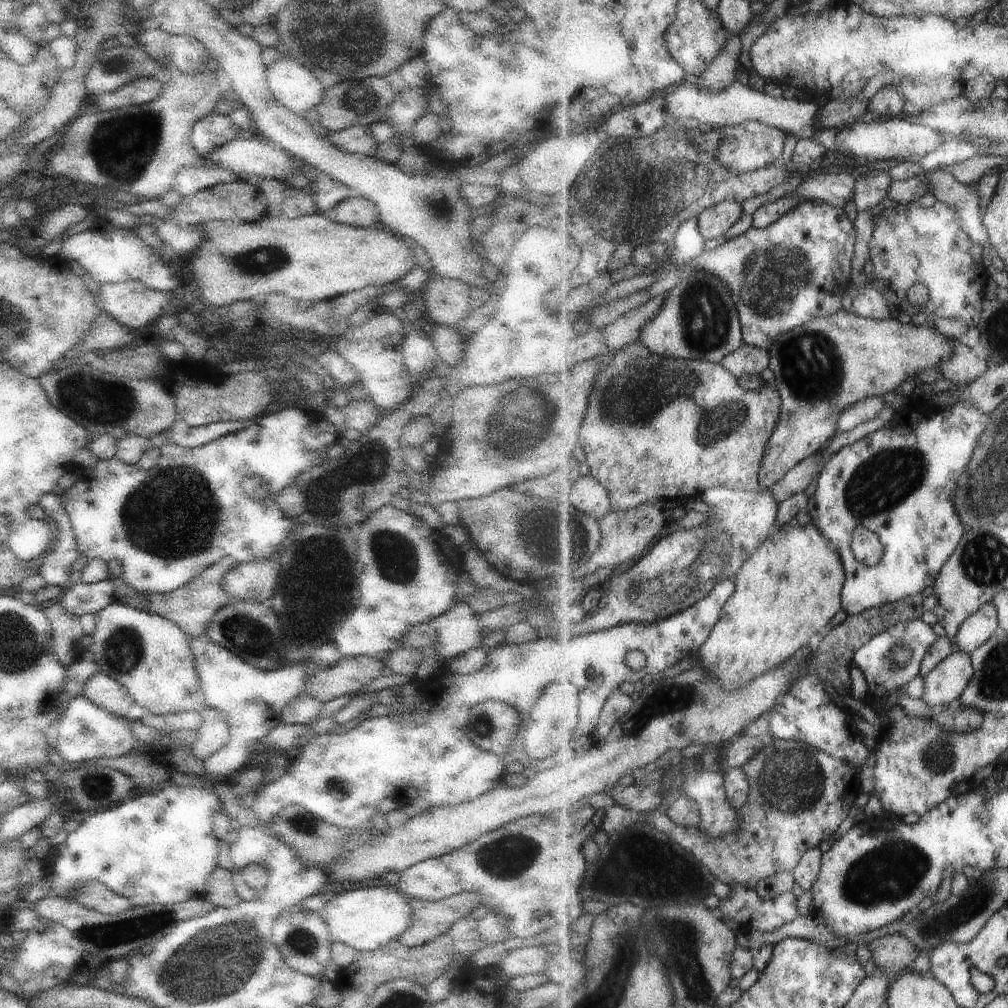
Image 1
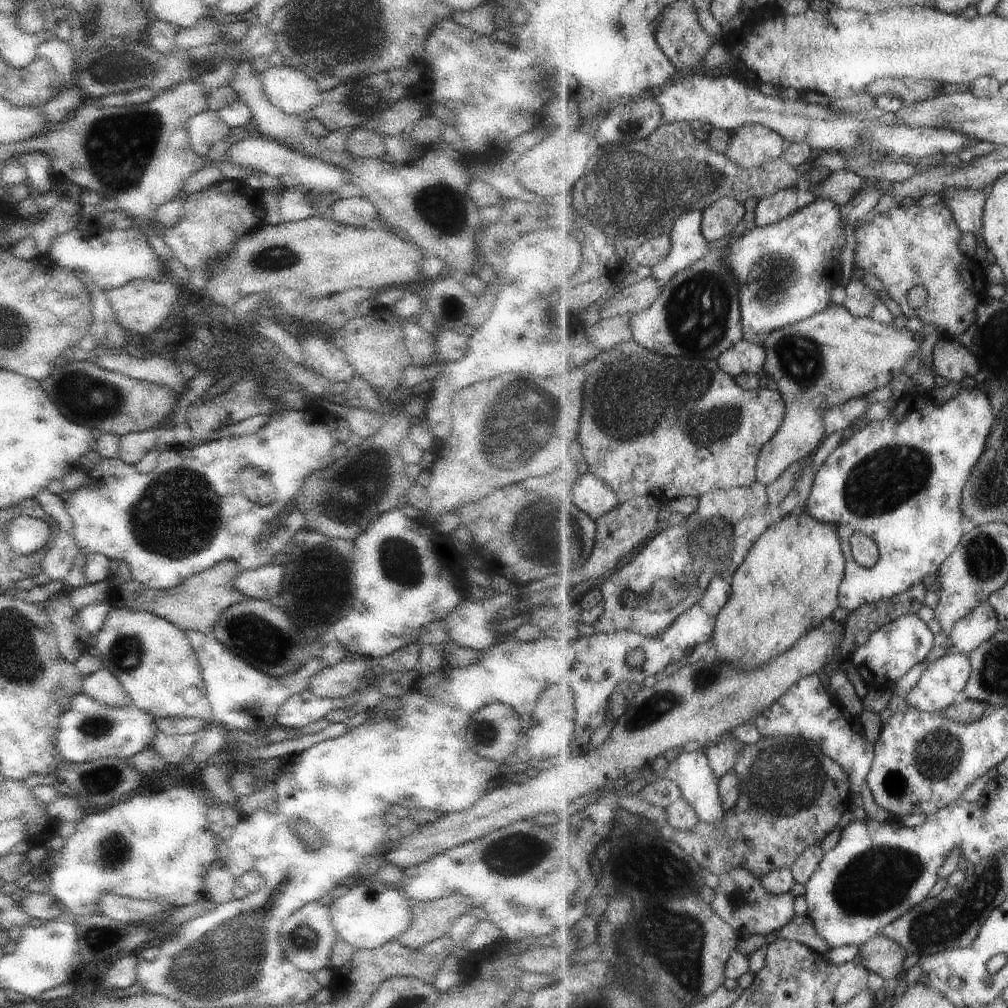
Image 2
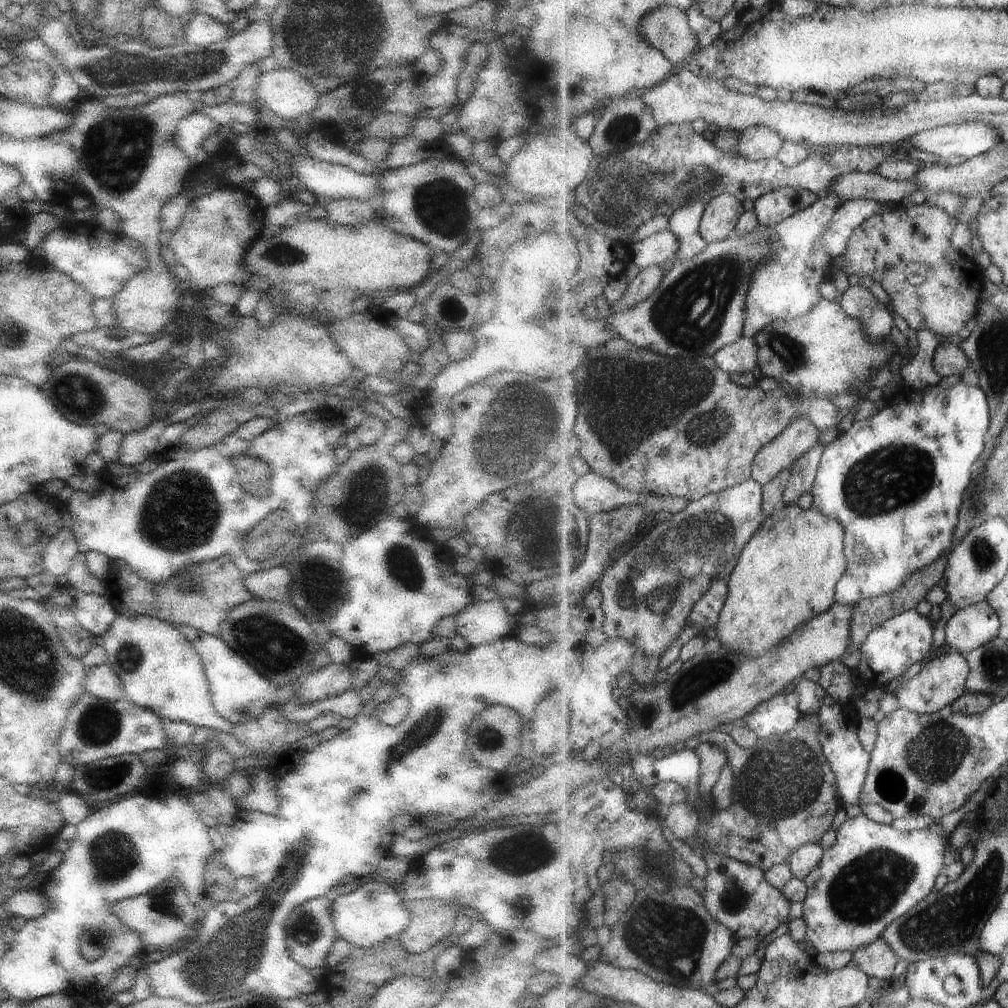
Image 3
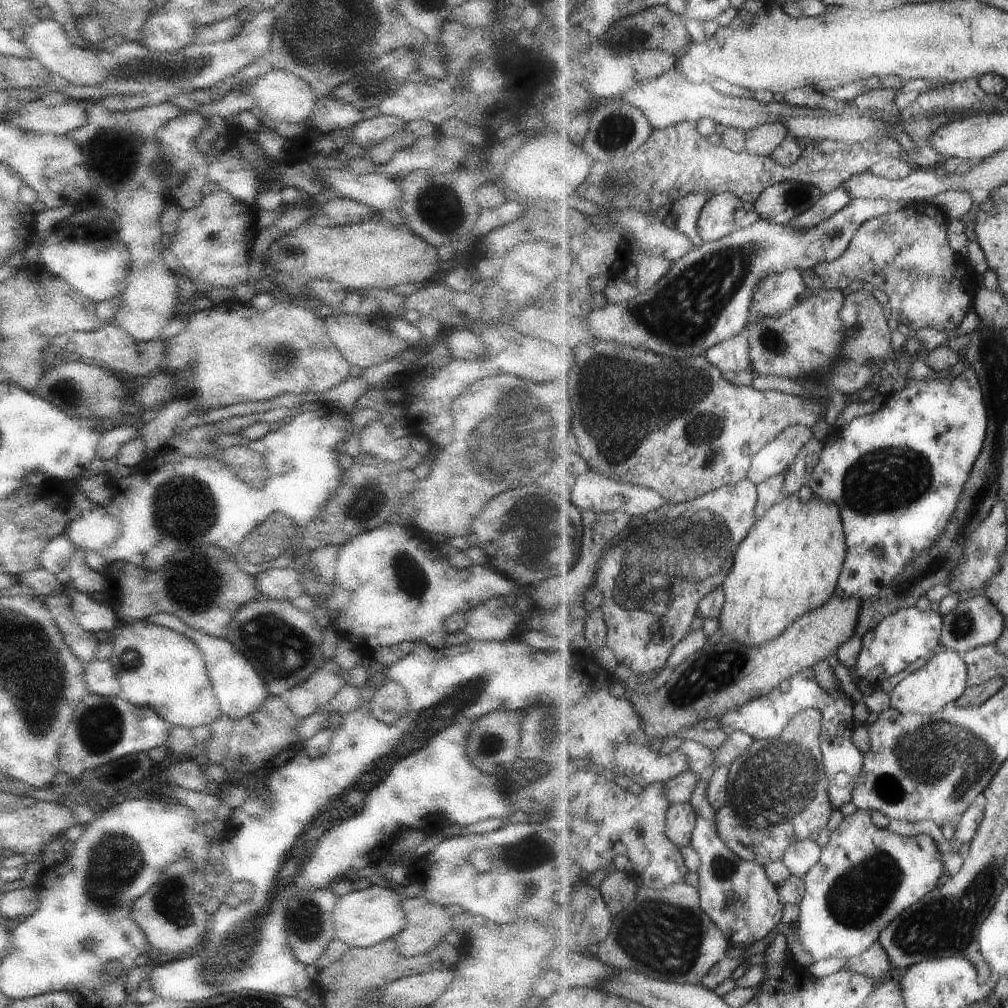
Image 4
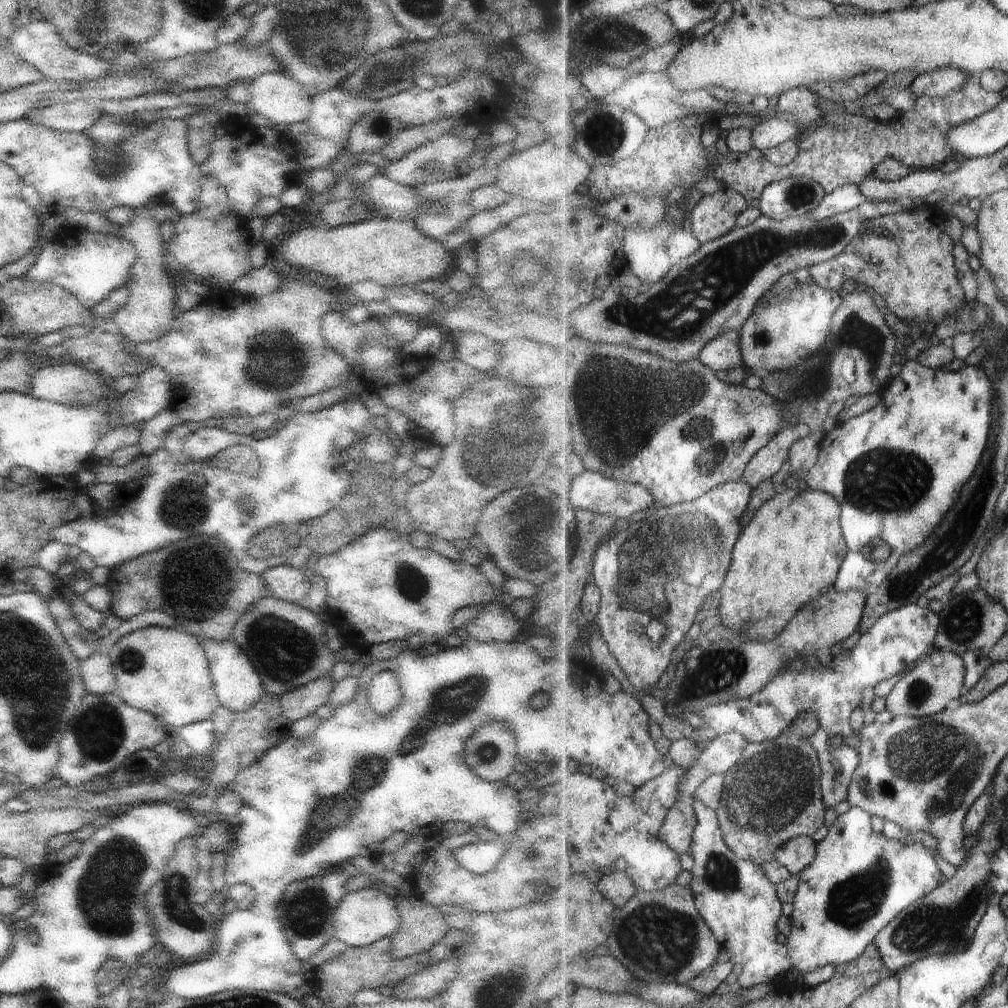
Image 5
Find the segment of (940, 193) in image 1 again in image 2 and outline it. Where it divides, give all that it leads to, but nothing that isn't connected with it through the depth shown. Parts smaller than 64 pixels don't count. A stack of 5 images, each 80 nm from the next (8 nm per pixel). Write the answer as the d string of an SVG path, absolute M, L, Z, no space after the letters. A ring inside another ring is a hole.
M951 188L938 196L945 198L944 204L953 212L957 226L962 232L971 232L979 236L984 207L988 200L986 192L971 188Z

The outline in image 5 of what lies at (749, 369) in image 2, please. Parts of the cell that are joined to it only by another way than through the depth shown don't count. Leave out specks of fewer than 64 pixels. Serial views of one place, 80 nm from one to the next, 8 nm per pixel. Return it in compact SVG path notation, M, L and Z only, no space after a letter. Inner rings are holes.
M729 330L721 336L714 337L699 352L701 364L709 366L715 371L734 370L744 367L744 358L739 344L739 331Z

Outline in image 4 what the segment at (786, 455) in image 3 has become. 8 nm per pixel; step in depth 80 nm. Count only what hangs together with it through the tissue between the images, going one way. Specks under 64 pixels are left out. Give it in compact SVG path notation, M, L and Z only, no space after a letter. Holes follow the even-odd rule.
M792 425L768 446L752 458L747 479L759 486L769 478L786 473L804 450L805 444L813 440L813 430L806 425Z

